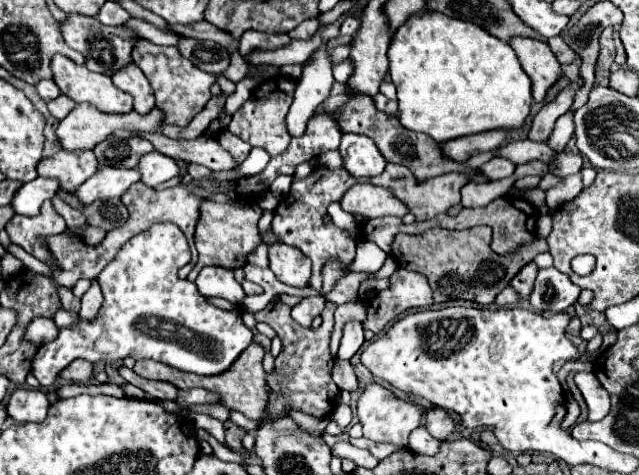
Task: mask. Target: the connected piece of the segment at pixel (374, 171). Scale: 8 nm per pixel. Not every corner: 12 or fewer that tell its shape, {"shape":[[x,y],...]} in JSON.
{"shape":[[342,134],[338,150],[352,176],[378,176],[386,166],[372,138]]}

